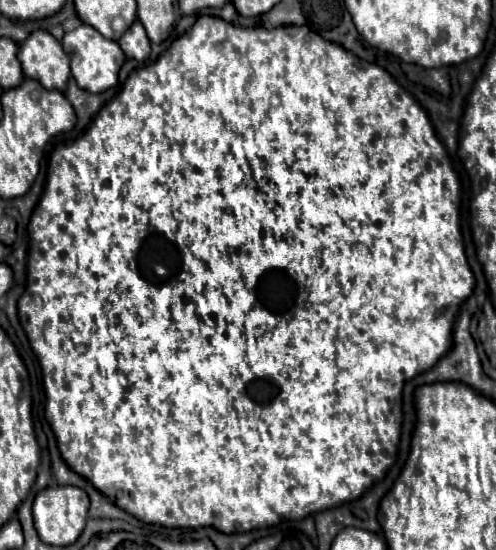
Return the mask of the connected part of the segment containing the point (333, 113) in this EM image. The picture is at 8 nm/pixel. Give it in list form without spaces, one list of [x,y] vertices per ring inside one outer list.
[[[199,16],[197,22],[181,38],[177,38],[165,54],[157,58],[157,62],[137,68],[129,74],[123,90],[115,100],[97,112],[83,136],[55,146],[49,158],[47,188],[41,198],[41,206],[37,204],[29,222],[31,248],[27,262],[27,288],[19,298],[19,320],[37,356],[35,360],[39,362],[39,374],[51,376],[51,380],[55,380],[55,388],[51,388],[51,396],[47,396],[45,418],[56,436],[63,460],[71,470],[85,476],[101,494],[111,498],[125,512],[141,518],[147,524],[161,524],[169,528],[213,526],[225,534],[249,532],[253,528],[273,526],[277,524],[277,518],[301,520],[313,512],[357,500],[367,488],[373,486],[375,480],[383,478],[387,468],[395,462],[401,430],[403,382],[433,368],[451,348],[451,326],[457,318],[461,302],[473,292],[475,286],[475,278],[467,264],[461,242],[459,190],[457,173],[451,167],[447,150],[437,138],[425,108],[401,84],[397,84],[387,70],[377,64],[363,62],[343,46],[323,40],[307,26],[279,26],[271,30],[263,26],[241,28],[217,16]]]

